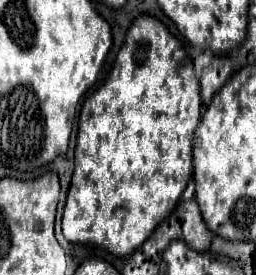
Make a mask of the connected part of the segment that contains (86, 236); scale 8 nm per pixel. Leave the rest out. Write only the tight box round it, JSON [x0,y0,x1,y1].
[63,16,199,256]

